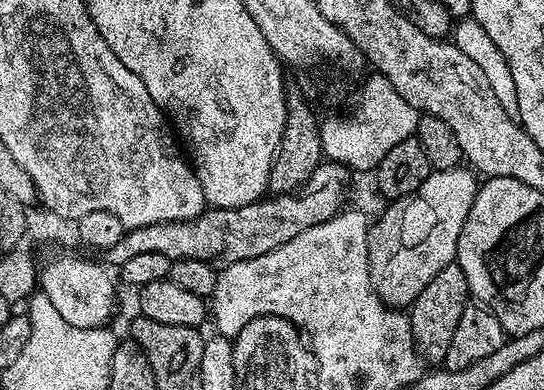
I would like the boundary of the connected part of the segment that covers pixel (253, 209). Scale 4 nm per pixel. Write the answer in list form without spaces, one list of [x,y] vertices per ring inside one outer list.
[[[322,162],[310,174],[310,178],[295,192],[281,196],[269,195],[237,208],[209,207],[200,216],[182,222],[162,222],[145,228],[130,228],[125,231],[112,248],[107,249],[106,256],[116,266],[130,262],[138,254],[162,254],[168,260],[195,258],[206,262],[219,270],[234,262],[246,262],[278,246],[286,246],[290,238],[298,238],[302,230],[318,226],[345,207],[344,195],[348,192],[348,168],[344,164]]]

